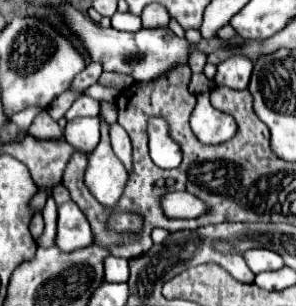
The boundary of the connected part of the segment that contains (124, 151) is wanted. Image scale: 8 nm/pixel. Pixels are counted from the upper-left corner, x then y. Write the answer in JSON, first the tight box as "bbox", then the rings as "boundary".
{"bbox":[109,123,131,169],"boundary":[[[119,123],[109,125],[109,137],[111,137],[111,145],[115,155],[121,159],[121,163],[131,169],[131,141],[129,135],[125,133],[125,129]]]}

